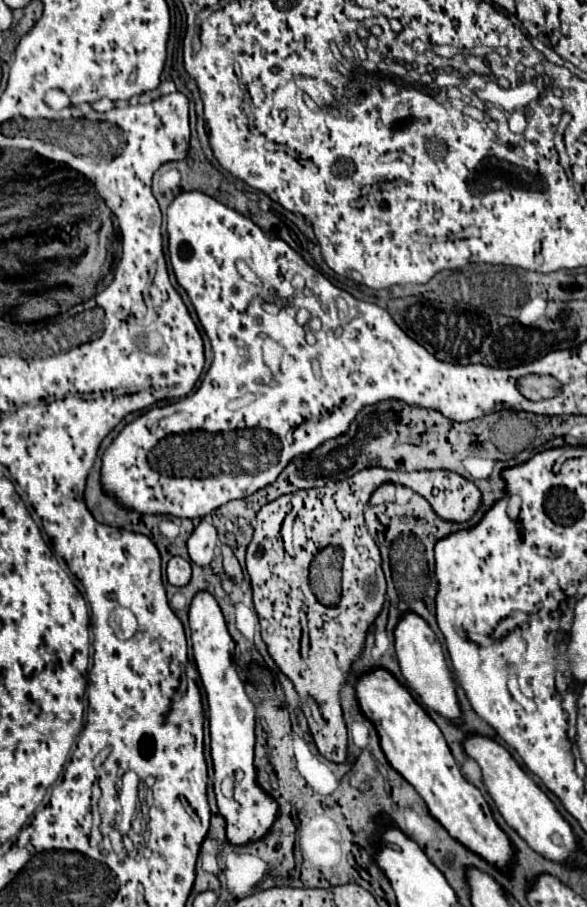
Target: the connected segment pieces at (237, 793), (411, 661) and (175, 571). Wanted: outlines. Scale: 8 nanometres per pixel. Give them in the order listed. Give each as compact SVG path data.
M199 591L189 607L189 627L193 655L201 683L207 693L209 703L209 733L211 733L211 759L213 759L213 779L215 797L219 813L227 821L227 839L233 845L243 845L259 841L267 835L269 827L277 815L277 803L259 785L253 765L255 747L255 705L247 697L243 681L237 675L233 663L235 643L227 631L223 613L213 595Z
M405 613L405 617L401 617L395 629L395 651L401 665L401 673L407 679L409 689L419 695L423 705L427 705L441 717L449 719L453 725L461 725L463 721L461 721L459 699L455 693L455 681L445 663L443 647L437 641L437 635L431 631L431 627L425 621L421 621L421 617L413 617L413 613Z
M171 557L167 563L167 581L175 587L183 587L191 581L191 563L183 557Z

